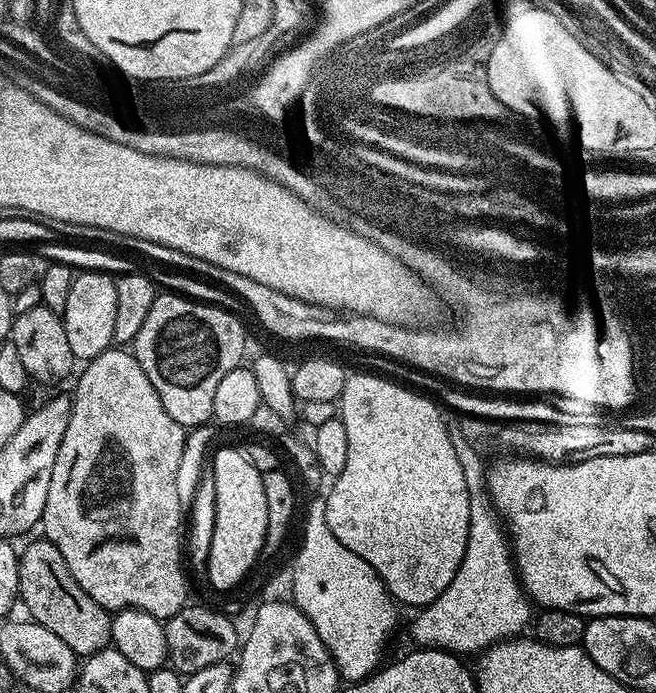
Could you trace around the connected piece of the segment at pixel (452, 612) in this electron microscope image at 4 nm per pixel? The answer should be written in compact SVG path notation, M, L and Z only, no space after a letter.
M466 546L466 554L462 554L462 566L458 566L458 574L454 574L450 586L446 586L446 590L442 590L434 602L413 615L416 616L412 620L412 640L416 643L413 645L420 648L442 648L446 652L457 654L479 654L493 648L501 640L519 637L523 633L520 631L527 624L529 627L533 623L534 605L528 599L528 593L524 591L516 570L510 570L510 561L513 559L513 554L506 554L506 570L500 572L500 566L480 566L480 552L470 552L470 546Z

